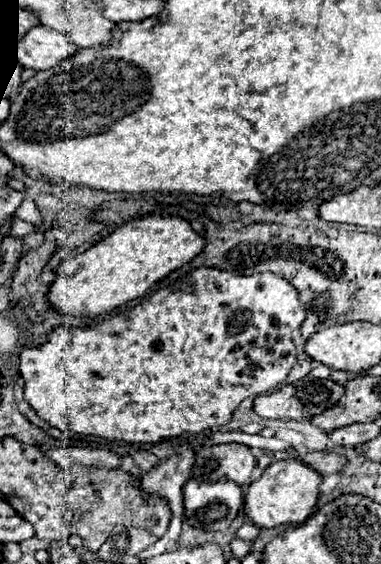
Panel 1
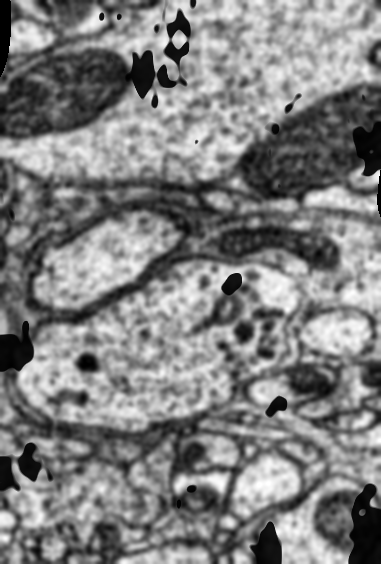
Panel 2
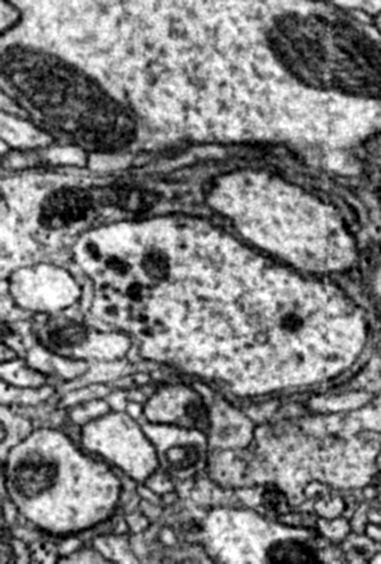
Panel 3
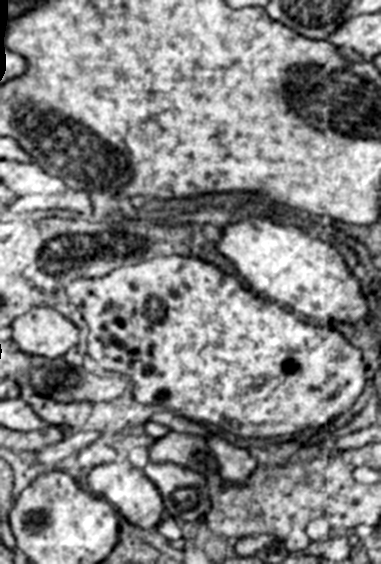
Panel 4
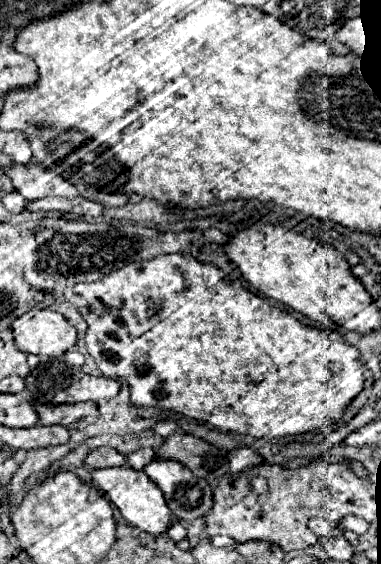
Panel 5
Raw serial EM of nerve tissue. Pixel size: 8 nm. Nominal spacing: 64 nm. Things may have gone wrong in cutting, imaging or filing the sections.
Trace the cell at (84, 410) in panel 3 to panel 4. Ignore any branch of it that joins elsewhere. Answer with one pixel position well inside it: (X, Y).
(91, 456)

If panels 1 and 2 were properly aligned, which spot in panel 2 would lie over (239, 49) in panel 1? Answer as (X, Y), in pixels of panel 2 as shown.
(226, 37)

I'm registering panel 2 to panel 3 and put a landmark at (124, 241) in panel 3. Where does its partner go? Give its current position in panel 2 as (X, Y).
(256, 285)

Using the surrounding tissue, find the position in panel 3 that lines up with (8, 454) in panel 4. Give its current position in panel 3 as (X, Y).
(7, 409)

